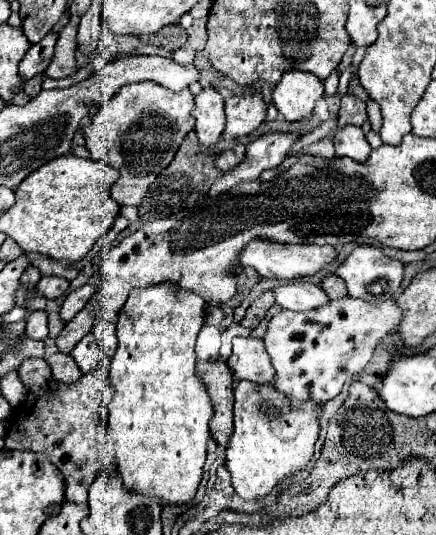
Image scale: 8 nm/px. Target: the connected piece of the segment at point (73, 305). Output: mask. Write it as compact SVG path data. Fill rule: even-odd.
M86 284L86 286L74 290L72 294L68 294L68 298L64 300L64 304L62 304L62 308L60 308L60 316L62 316L62 320L64 320L64 322L70 322L70 320L72 320L72 318L86 306L86 302L92 298L94 290L96 290L94 286Z

